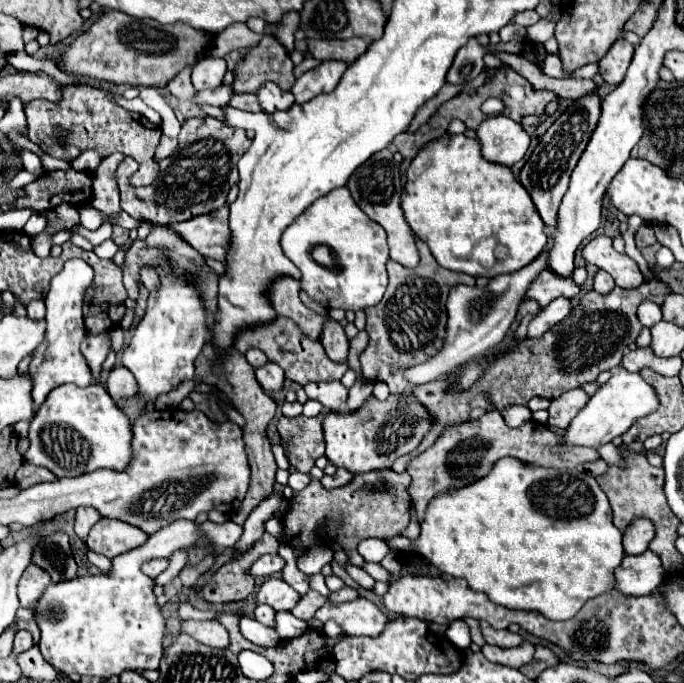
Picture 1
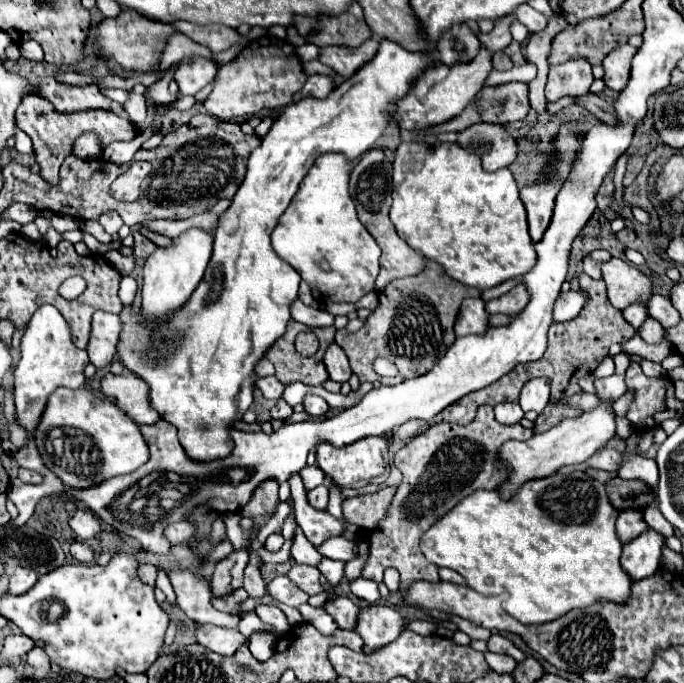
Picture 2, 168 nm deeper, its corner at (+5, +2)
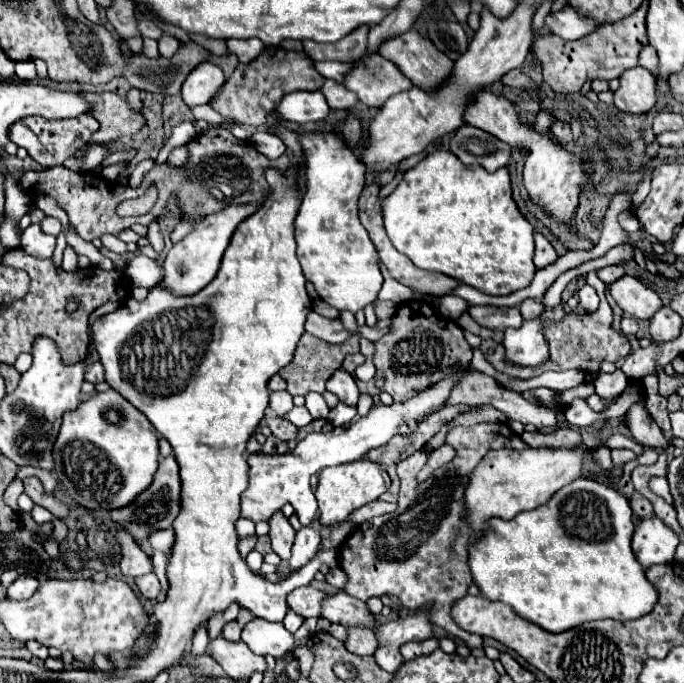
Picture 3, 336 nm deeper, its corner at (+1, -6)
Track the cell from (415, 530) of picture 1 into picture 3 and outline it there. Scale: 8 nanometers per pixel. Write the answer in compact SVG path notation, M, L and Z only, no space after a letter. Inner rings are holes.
M329 568L329 572L325 574L325 580L331 584L331 586L335 586L335 588L343 588L345 586L345 582L347 582L347 576L345 576L345 572L341 570L341 568Z

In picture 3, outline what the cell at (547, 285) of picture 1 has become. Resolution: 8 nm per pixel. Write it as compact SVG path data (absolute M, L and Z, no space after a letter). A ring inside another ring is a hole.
M471 306L469 316L483 328L489 330L501 330L505 332L507 328L519 328L523 318L517 306L513 308L495 308L495 306Z

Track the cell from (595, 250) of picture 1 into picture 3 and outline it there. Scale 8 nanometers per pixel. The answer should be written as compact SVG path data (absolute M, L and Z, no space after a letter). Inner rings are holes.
M623 276L613 282L611 296L623 312L631 314L637 320L649 320L663 306L657 292L653 292L633 276Z

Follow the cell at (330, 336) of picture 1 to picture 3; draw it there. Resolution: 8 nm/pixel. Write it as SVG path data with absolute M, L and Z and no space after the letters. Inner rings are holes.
M337 370L331 380L327 382L327 390L333 392L339 402L347 404L347 406L355 406L359 400L359 388L355 384L355 378L351 374L347 374L345 370Z

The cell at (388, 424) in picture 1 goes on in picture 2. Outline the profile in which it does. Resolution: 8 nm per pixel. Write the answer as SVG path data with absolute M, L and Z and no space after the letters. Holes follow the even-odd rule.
M373 436L373 438L361 438L359 442L353 442L351 446L333 448L329 442L321 442L317 446L317 464L319 468L331 476L331 480L339 488L361 488L369 482L381 482L387 472L387 454L389 454L389 440L391 436Z

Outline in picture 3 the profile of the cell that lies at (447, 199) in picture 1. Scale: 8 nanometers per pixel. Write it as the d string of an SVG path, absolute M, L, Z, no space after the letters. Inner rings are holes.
M449 150L427 154L415 168L407 170L395 192L383 200L385 230L395 248L417 268L443 272L463 284L469 284L491 296L507 296L527 288L535 276L533 226L519 212L513 196L507 168L489 174L481 166L465 166Z

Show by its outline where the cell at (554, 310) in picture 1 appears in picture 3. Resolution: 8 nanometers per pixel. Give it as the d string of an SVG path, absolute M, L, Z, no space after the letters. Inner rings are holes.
M585 284L581 290L579 290L579 306L585 310L585 312L595 312L599 308L599 296L595 292L595 288L591 288L589 284Z

